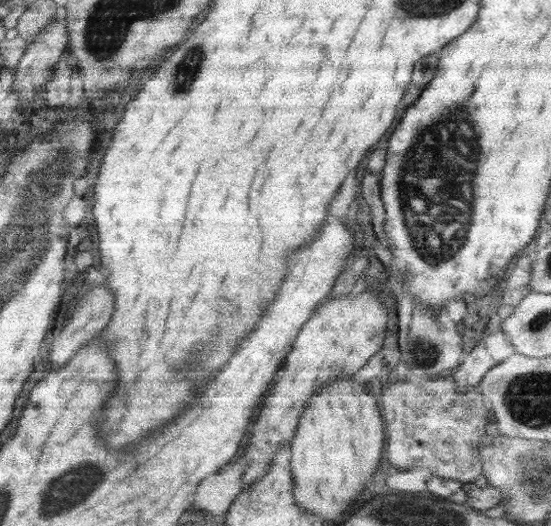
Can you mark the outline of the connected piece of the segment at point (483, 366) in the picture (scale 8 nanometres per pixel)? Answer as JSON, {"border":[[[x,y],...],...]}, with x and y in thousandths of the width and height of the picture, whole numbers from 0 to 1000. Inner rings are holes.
{"border":[[[878,646],[868,648],[864,660],[849,669],[842,688],[820,705],[831,743],[849,743],[857,736],[862,738],[897,694],[895,679],[882,663],[882,652]]]}

